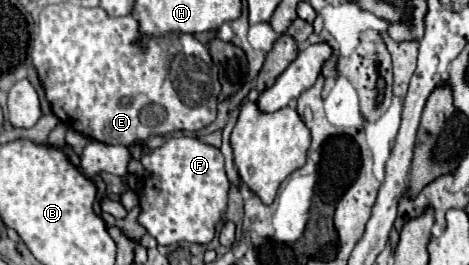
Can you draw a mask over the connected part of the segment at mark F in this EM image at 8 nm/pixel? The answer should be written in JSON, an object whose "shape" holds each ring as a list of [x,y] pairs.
{"shape":[[[180,136],[168,138],[160,148],[142,154],[140,162],[146,170],[140,190],[140,226],[146,228],[158,246],[178,242],[208,244],[216,236],[216,226],[226,212],[230,190],[222,152],[194,136]]]}

